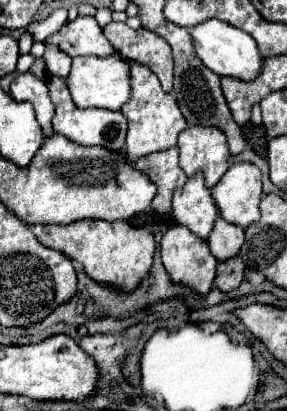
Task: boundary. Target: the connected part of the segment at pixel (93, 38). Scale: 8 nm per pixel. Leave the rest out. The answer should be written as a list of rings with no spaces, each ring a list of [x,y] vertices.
[[[77,16],[75,20],[67,20],[45,42],[55,44],[71,58],[87,56],[87,54],[95,54],[95,56],[115,54],[113,46],[107,42],[107,38],[103,36],[103,30],[99,28],[93,16]]]

